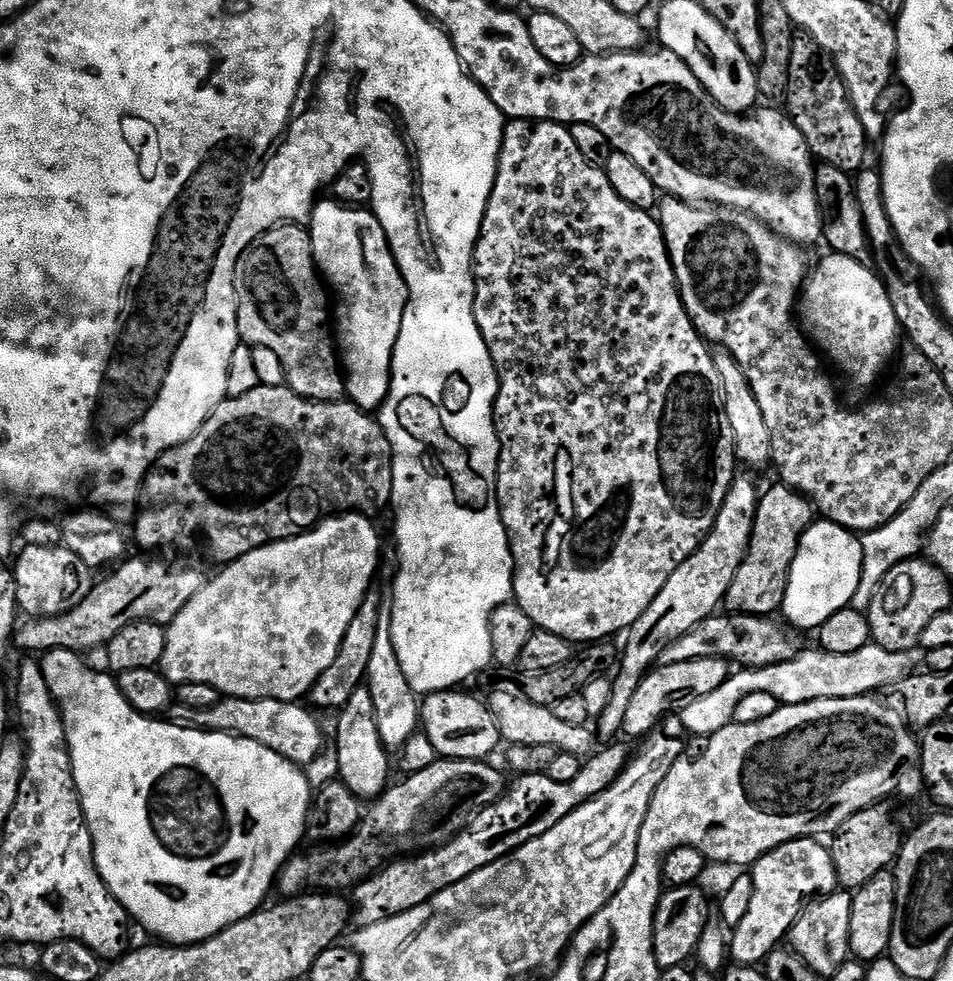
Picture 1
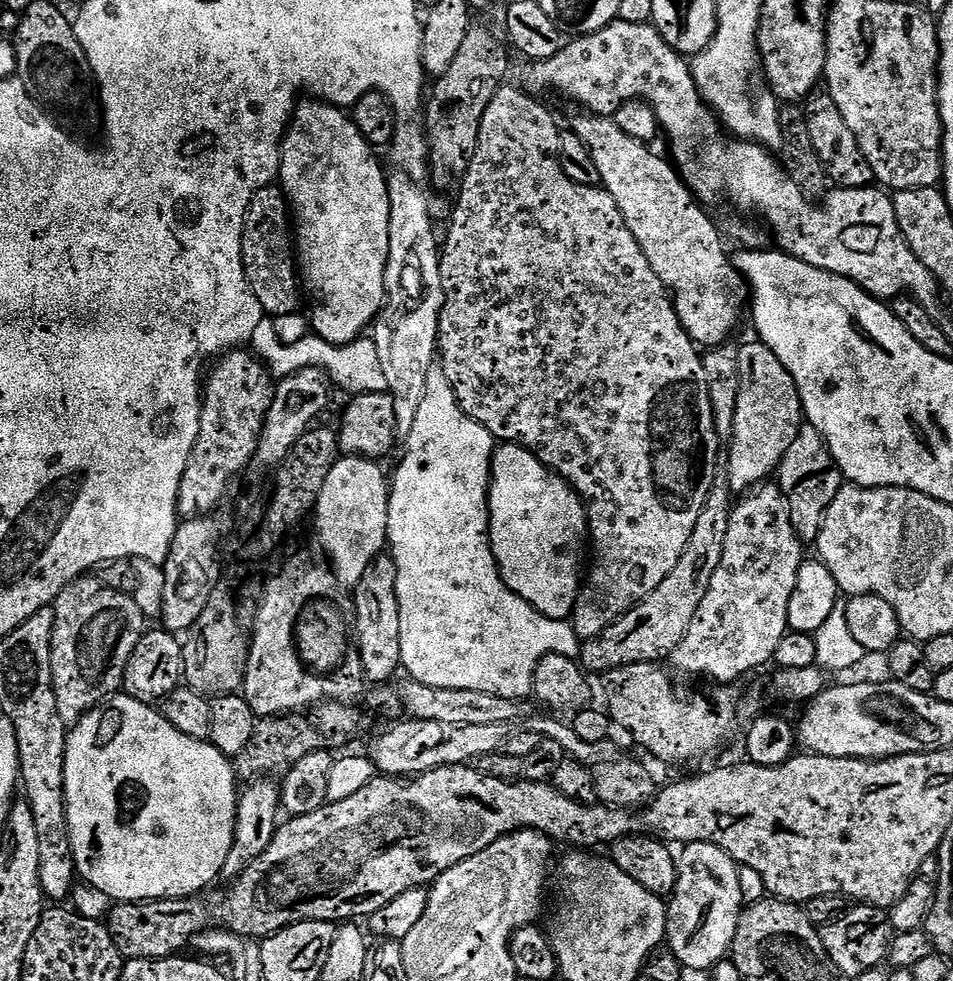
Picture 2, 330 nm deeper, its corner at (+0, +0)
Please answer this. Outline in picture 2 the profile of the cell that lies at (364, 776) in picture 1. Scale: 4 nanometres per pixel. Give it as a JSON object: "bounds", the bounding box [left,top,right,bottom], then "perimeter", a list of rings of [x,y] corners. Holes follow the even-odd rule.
{"bounds":[354,554,402,686],"perimeter":[[[381,554],[378,559],[362,574],[362,582],[354,589],[356,602],[356,645],[362,658],[364,679],[369,685],[384,686],[397,671],[401,671],[400,655],[402,654],[402,618],[396,597],[398,566],[391,555]]]}

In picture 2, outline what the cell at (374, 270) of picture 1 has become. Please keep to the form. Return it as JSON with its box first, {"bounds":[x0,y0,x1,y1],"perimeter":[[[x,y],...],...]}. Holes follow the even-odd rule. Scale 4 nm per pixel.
{"bounds":[278,98,390,346],"perimeter":[[[304,98],[297,103],[280,148],[278,184],[294,213],[298,275],[307,295],[309,292],[316,299],[310,311],[310,328],[334,346],[361,339],[385,302],[386,260],[390,258],[390,198],[388,177],[375,155],[372,145],[358,134],[358,126],[354,126],[347,111],[315,98]]]}

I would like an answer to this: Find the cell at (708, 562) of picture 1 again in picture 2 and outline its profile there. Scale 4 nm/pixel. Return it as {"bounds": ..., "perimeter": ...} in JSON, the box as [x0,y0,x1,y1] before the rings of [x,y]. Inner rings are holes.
{"bounds":[726,342,806,494],"perimeter":[[[753,342],[741,347],[739,353],[738,410],[734,410],[734,430],[726,448],[726,475],[733,494],[747,494],[757,484],[765,483],[771,472],[773,475],[779,469],[782,458],[786,458],[786,450],[790,450],[794,438],[798,438],[798,430],[806,417],[790,370],[778,362],[778,354],[774,354],[770,346]]]}

